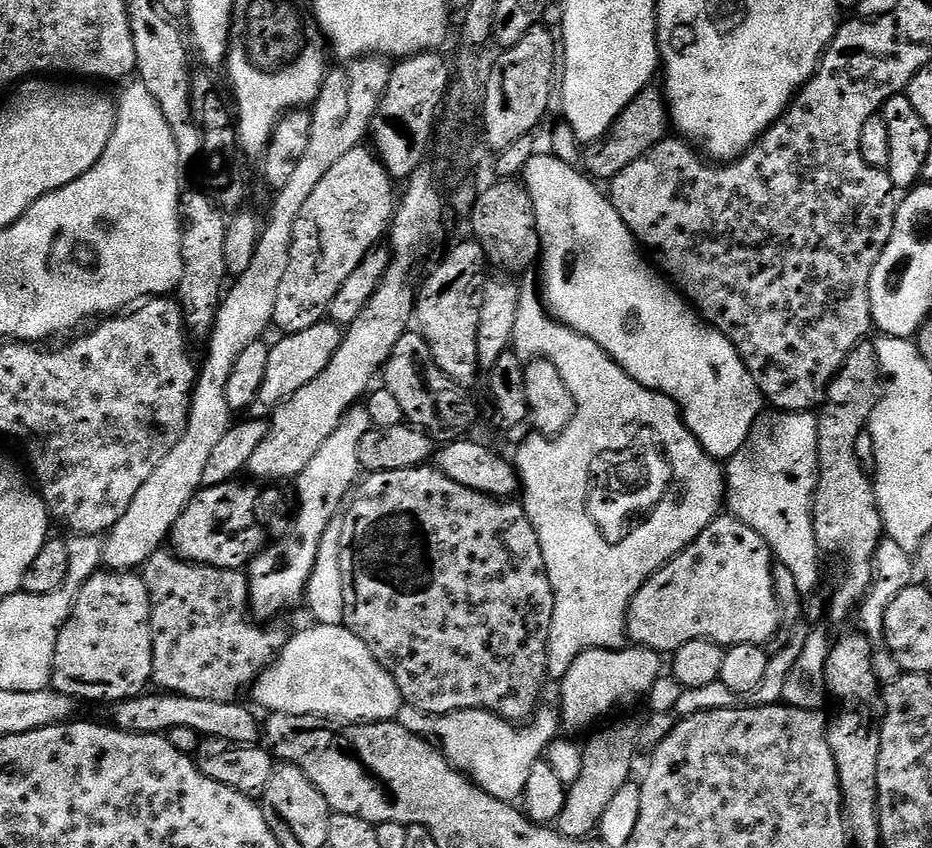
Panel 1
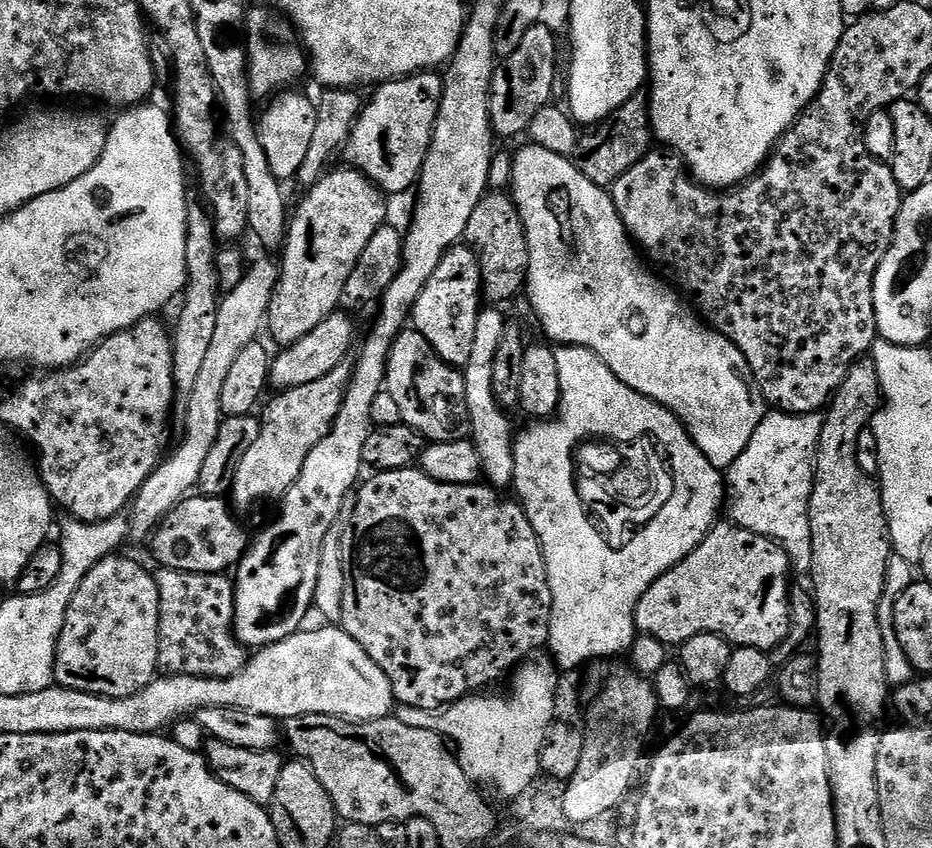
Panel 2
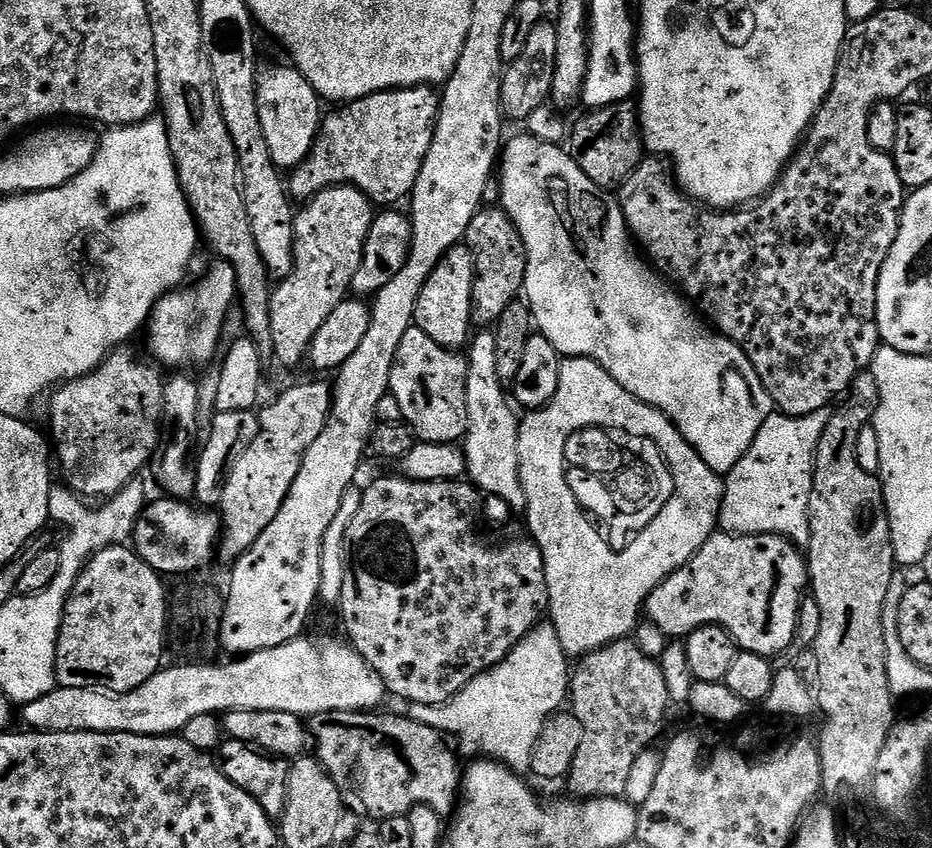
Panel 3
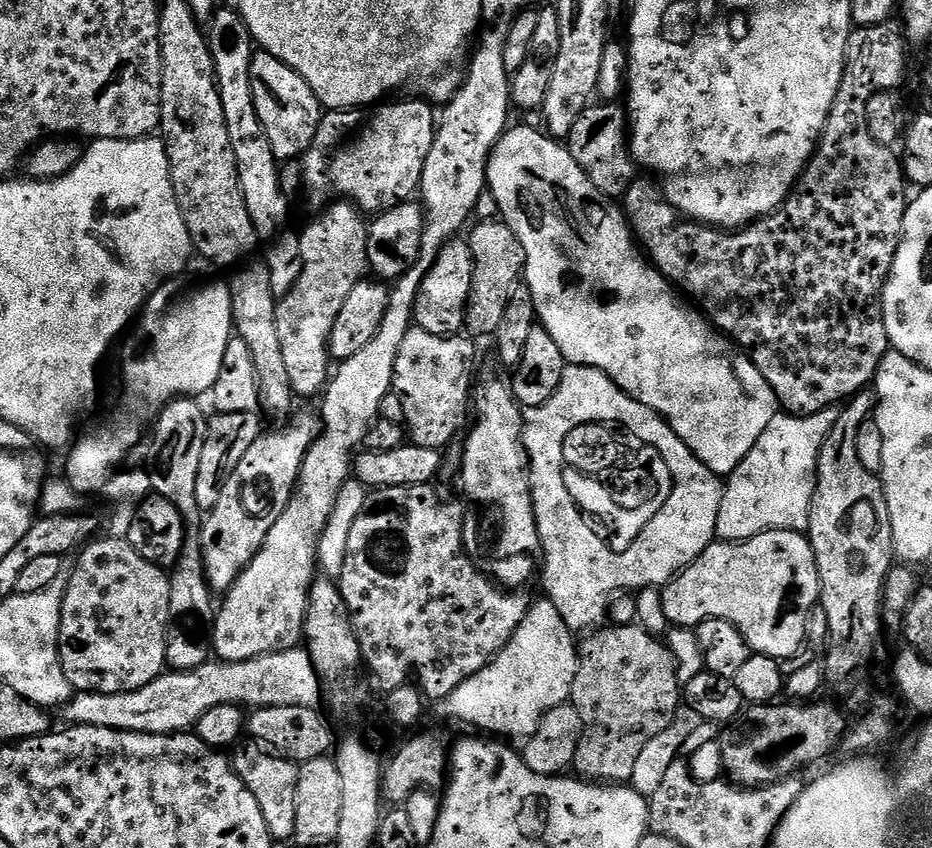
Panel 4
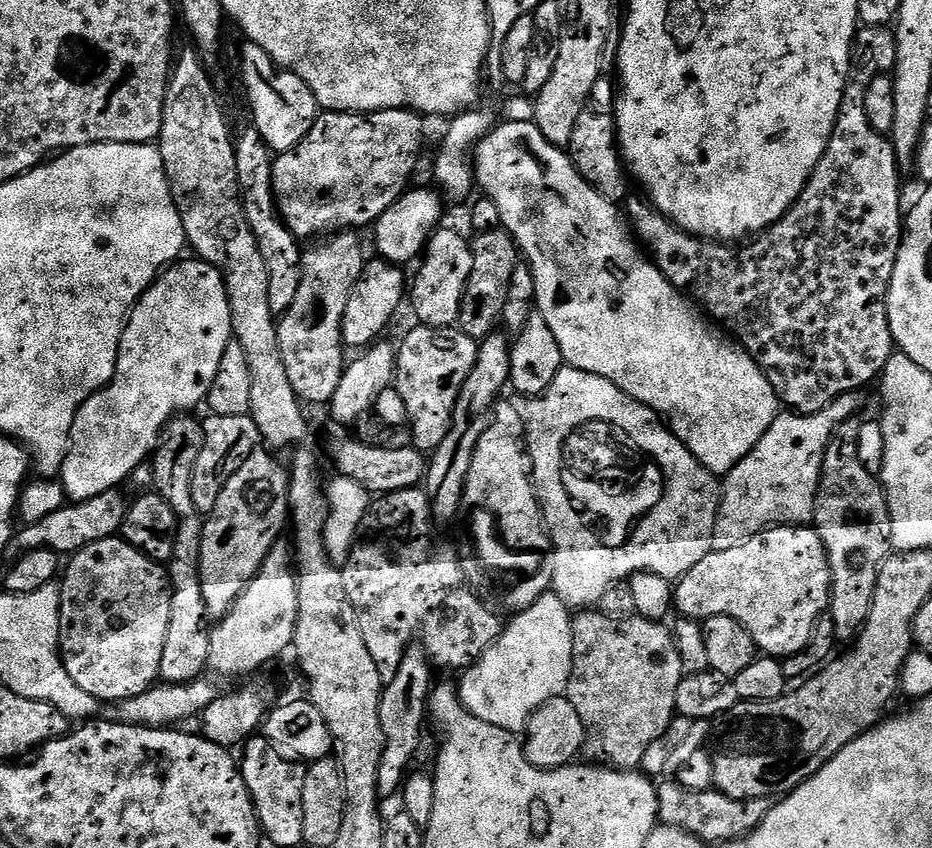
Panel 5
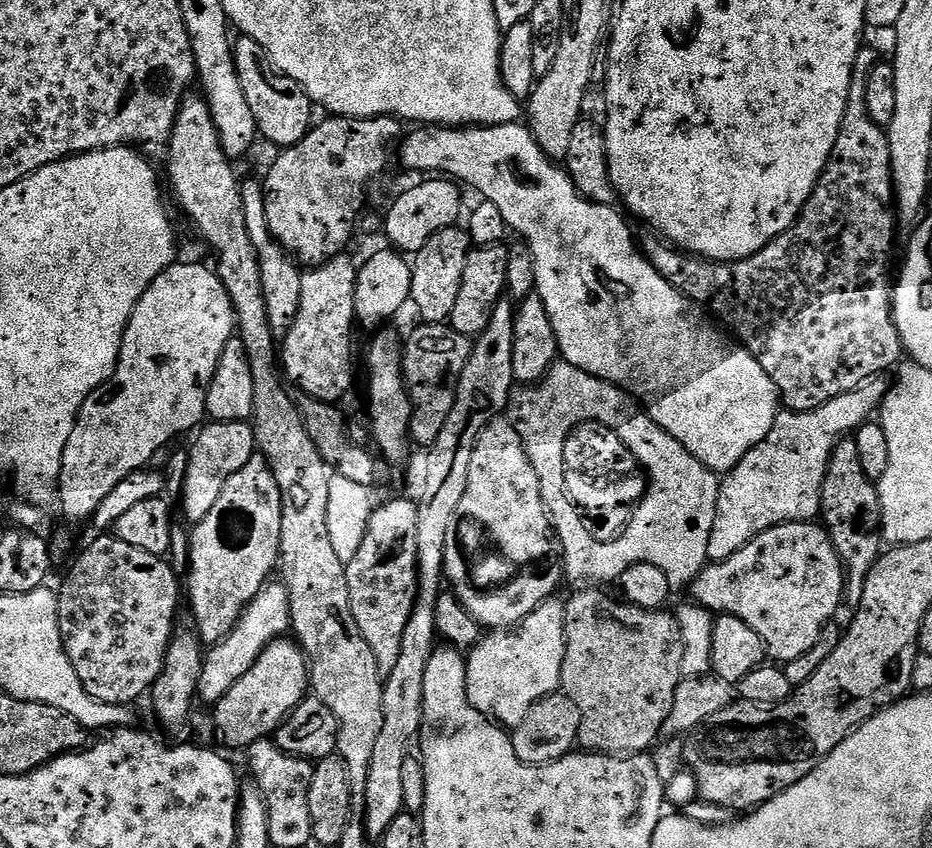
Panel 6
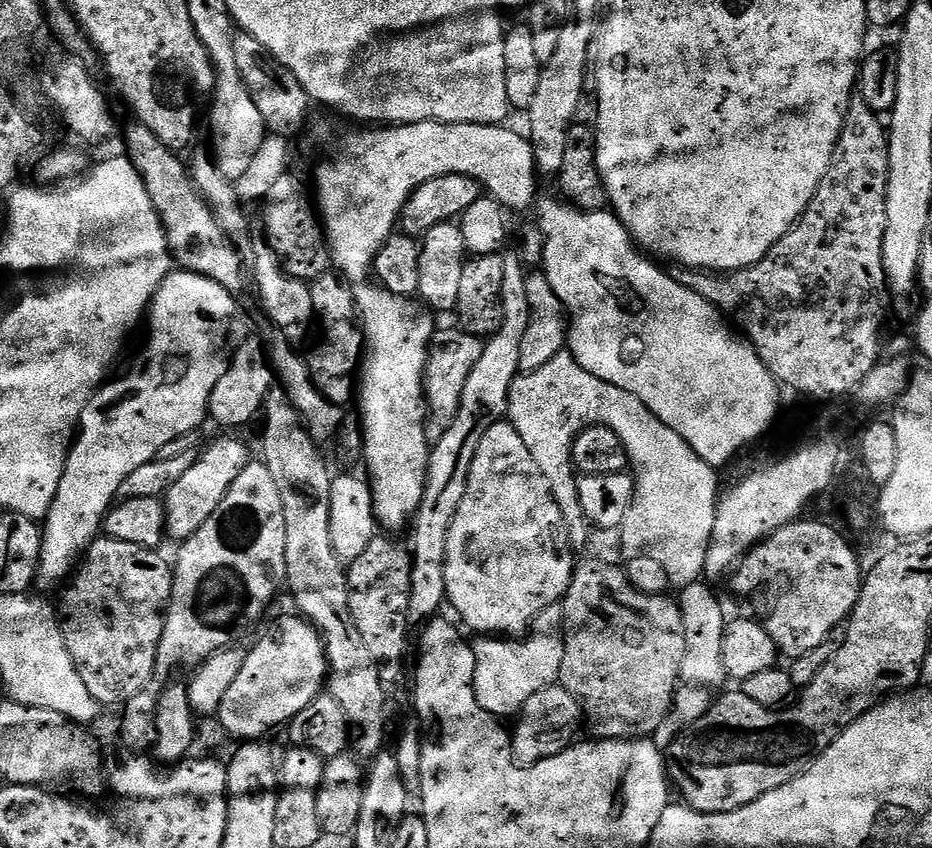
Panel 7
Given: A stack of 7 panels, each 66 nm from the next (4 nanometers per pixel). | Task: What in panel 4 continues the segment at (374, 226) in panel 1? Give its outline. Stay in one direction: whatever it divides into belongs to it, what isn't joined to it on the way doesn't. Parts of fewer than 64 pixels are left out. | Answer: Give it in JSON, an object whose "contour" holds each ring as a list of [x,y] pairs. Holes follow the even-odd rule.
{"contour":[[[336,202],[323,209],[315,217],[316,220],[308,229],[300,232],[300,245],[302,246],[302,278],[294,282],[285,296],[279,297],[276,306],[276,325],[278,326],[278,339],[282,346],[282,355],[286,371],[290,378],[290,386],[297,397],[316,396],[323,393],[330,379],[330,357],[328,355],[328,339],[330,330],[334,330],[334,318],[342,310],[346,302],[346,294],[354,290],[359,280],[365,279],[369,271],[368,266],[368,225],[365,213],[361,212],[351,202]]]}

